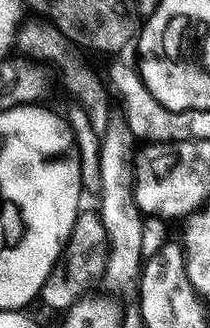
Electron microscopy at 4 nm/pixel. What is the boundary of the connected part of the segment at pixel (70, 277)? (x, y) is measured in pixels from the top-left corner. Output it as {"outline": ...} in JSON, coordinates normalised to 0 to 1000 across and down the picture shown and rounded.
{"outline":[[[390,637],[367,655],[357,683],[338,695],[338,720],[224,854],[205,866],[186,899],[190,918],[214,918],[252,945],[305,951],[400,909],[410,896],[467,869],[471,851],[500,832],[510,780],[519,777],[519,735],[510,732],[510,695],[490,689],[490,671],[457,637]]]}

